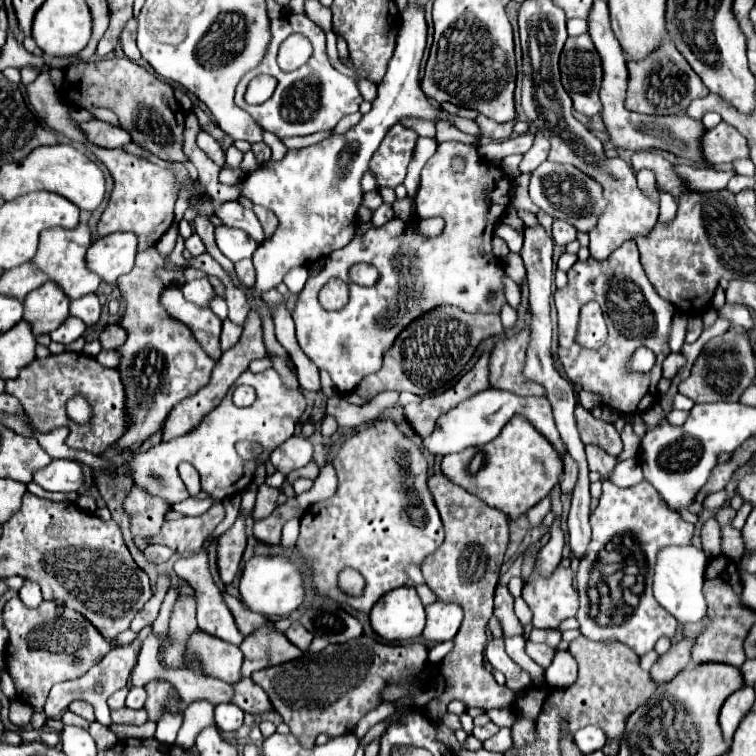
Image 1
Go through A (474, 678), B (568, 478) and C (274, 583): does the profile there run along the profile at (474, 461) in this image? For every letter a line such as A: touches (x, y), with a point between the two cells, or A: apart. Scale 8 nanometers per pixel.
A: touches (475, 495)
B: touches (562, 470)
C: apart

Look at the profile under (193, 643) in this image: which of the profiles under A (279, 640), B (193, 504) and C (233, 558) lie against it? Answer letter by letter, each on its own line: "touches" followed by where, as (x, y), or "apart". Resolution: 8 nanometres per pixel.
A: touches (242, 662)
B: apart
C: apart

